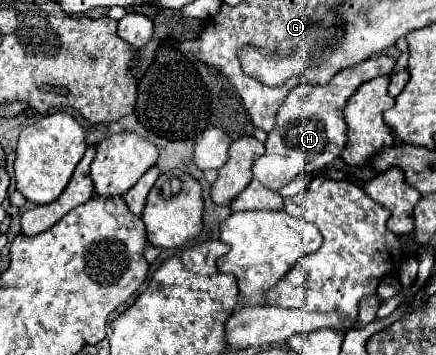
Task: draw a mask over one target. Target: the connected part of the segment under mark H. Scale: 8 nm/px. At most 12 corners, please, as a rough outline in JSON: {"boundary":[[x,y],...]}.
{"boundary":[[388,54],[296,86],[254,178],[278,192],[332,168],[348,140],[346,100],[392,74]]}

